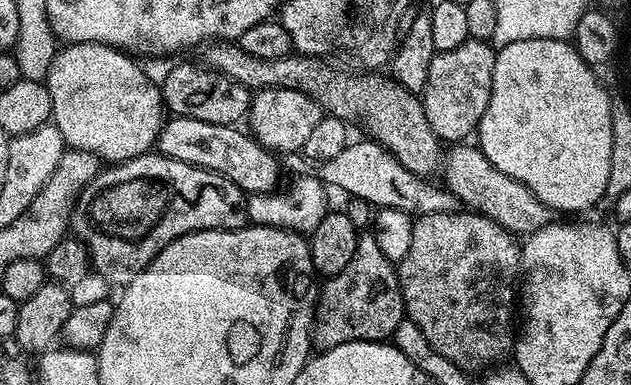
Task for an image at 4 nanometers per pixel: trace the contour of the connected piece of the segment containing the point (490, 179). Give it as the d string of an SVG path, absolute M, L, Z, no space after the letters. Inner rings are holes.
M452 145L447 148L442 159L444 169L443 186L460 199L461 204L469 212L485 215L490 221L502 225L513 236L527 237L539 227L545 227L550 221L550 209L526 185L514 181L502 169L495 167L485 157L479 146L464 147L468 145Z

